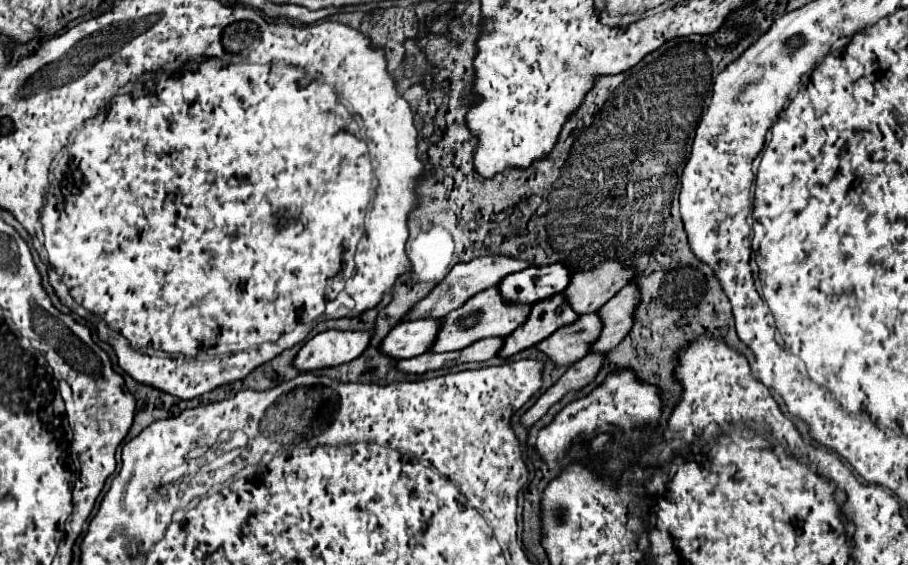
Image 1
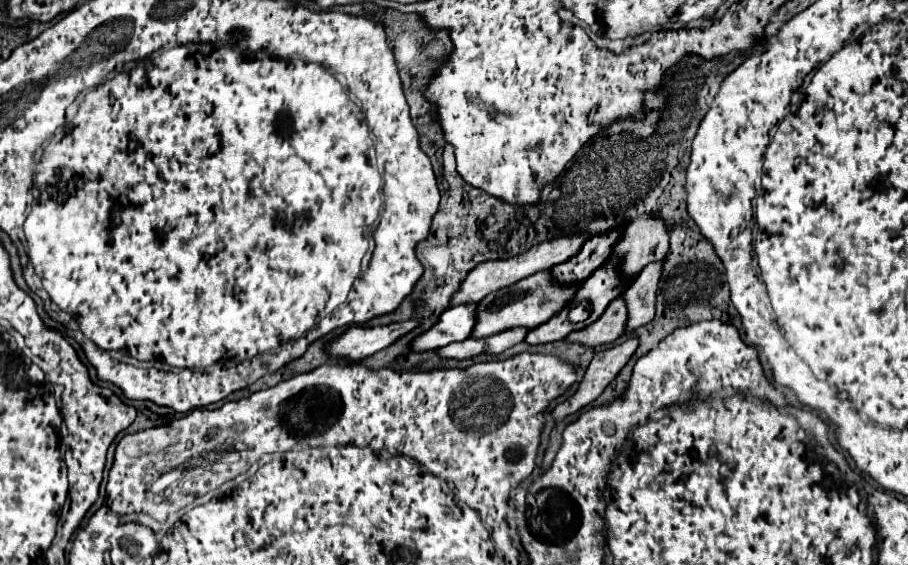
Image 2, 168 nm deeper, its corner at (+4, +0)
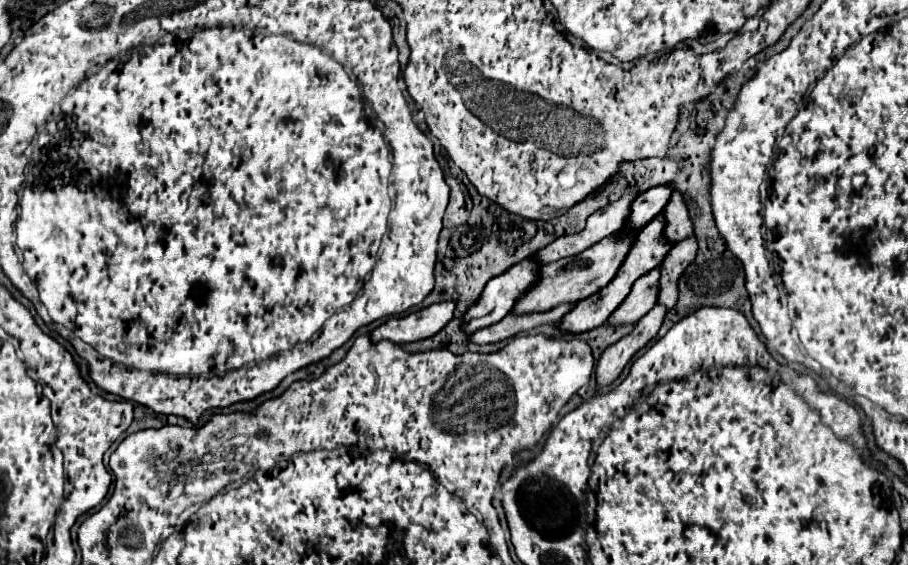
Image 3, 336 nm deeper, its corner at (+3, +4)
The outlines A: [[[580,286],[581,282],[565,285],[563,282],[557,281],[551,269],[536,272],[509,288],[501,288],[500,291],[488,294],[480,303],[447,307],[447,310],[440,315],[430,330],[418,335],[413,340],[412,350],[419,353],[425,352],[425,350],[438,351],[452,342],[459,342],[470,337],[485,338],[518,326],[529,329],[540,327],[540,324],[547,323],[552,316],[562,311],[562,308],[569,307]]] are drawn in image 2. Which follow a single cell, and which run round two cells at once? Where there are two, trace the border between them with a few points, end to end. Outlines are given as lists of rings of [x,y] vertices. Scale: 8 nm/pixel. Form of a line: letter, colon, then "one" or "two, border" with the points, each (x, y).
A: two, border (479, 303), (476, 311), (475, 326), (471, 336)

